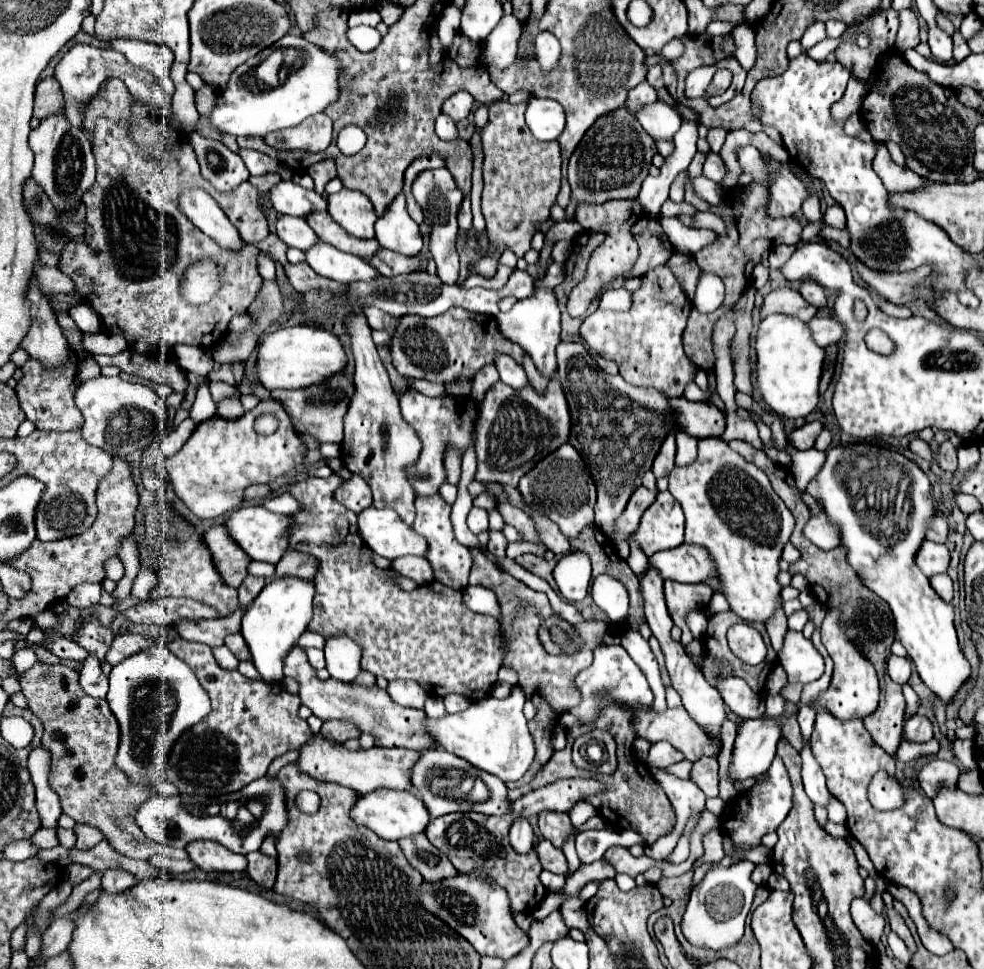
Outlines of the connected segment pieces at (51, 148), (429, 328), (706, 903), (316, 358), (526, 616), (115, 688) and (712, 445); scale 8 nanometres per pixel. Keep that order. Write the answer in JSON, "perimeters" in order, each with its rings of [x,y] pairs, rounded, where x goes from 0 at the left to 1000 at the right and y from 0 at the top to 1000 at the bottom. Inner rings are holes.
{"perimeters":[[[[54,117],[46,123],[42,123],[40,131],[32,135],[29,150],[36,156],[36,172],[34,172],[34,185],[46,195],[54,212],[62,218],[62,222],[68,220],[68,214],[82,207],[82,201],[95,191],[97,187],[97,164],[92,158],[92,146],[82,133],[74,131],[66,117]]],[[[458,317],[458,321],[452,321],[450,325],[436,329],[426,325],[408,327],[401,350],[397,354],[399,377],[410,389],[434,391],[440,395],[481,391],[483,383],[487,383],[495,375],[501,375],[503,368],[509,364],[521,368],[525,375],[532,375],[534,362],[507,344],[499,325],[487,325],[471,321],[466,317]]],[[[754,889],[742,895],[725,895],[716,903],[716,907],[704,915],[698,940],[694,944],[694,963],[702,971],[702,975],[718,977],[718,979],[737,979],[747,975],[755,967],[755,957],[759,942],[763,938],[769,913],[763,909],[766,897],[763,889]]],[[[300,335],[267,346],[259,379],[261,391],[271,401],[302,401],[328,395],[336,387],[349,383],[353,379],[353,366],[347,352],[336,342],[314,335]]],[[[477,564],[479,573],[481,573],[481,585],[479,585],[479,593],[477,593],[477,604],[491,604],[497,606],[499,610],[505,612],[507,624],[509,624],[509,653],[511,659],[515,662],[515,674],[511,680],[511,686],[521,688],[527,695],[527,705],[534,707],[534,717],[538,723],[542,723],[545,731],[544,742],[538,744],[538,756],[542,761],[544,767],[544,783],[540,787],[540,792],[536,794],[536,798],[532,800],[532,804],[526,806],[516,807],[514,811],[516,814],[522,814],[538,808],[542,804],[542,800],[558,785],[558,781],[562,779],[560,773],[560,754],[566,748],[570,736],[574,736],[576,732],[588,728],[590,717],[582,707],[584,697],[595,690],[592,686],[599,686],[603,680],[603,670],[609,666],[609,659],[617,653],[617,645],[613,641],[595,641],[586,645],[586,653],[592,662],[590,670],[584,672],[582,676],[558,676],[554,672],[554,668],[550,666],[546,651],[550,647],[550,643],[558,637],[566,637],[564,631],[558,624],[558,618],[554,612],[542,610],[538,608],[534,602],[525,600],[521,593],[507,589],[501,579],[497,575],[493,575],[487,567]]],[[[168,664],[145,670],[139,676],[129,678],[121,686],[117,686],[111,697],[109,723],[111,723],[113,734],[117,736],[121,750],[123,750],[123,769],[121,769],[121,777],[119,777],[117,787],[123,796],[127,796],[131,800],[131,804],[135,808],[145,808],[145,806],[158,808],[160,802],[166,802],[168,779],[174,773],[174,769],[178,767],[178,763],[194,748],[208,742],[210,736],[214,734],[214,723],[212,723],[208,711],[204,709],[204,705],[200,703],[198,695],[194,692],[194,688],[188,682],[184,682],[182,678],[178,678],[170,670]]],[[[721,451],[721,453],[710,453],[710,470],[708,474],[698,480],[698,482],[686,482],[682,488],[680,488],[680,509],[692,519],[694,527],[696,527],[696,560],[708,560],[708,562],[714,562],[721,567],[727,583],[729,583],[729,589],[731,589],[731,600],[733,600],[733,612],[739,616],[741,624],[743,624],[743,631],[747,631],[751,637],[755,637],[757,641],[771,641],[771,643],[777,643],[784,633],[788,631],[790,622],[794,620],[794,604],[790,602],[790,591],[792,591],[792,575],[794,575],[794,569],[796,569],[796,562],[802,558],[804,550],[806,550],[806,544],[808,544],[808,536],[804,531],[804,527],[798,523],[798,519],[792,515],[792,511],[786,507],[779,490],[769,484],[765,478],[757,476],[751,467],[743,465],[741,459],[735,455],[735,453],[727,453],[727,451]]]]}

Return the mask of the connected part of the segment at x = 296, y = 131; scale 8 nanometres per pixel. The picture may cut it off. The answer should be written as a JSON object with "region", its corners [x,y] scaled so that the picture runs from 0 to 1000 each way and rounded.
{"region":[[[324,117],[302,131],[294,131],[292,135],[282,135],[279,139],[269,139],[269,150],[290,156],[290,154],[308,154],[308,156],[330,156],[330,152],[336,148],[336,135],[338,125]]]}

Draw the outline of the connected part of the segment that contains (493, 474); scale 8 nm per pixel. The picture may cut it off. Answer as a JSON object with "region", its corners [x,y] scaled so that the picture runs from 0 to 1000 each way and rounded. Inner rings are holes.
{"region":[[[564,391],[556,399],[556,408],[546,408],[540,397],[529,404],[503,395],[487,418],[487,437],[483,451],[485,465],[485,488],[483,494],[489,498],[515,498],[525,503],[527,494],[538,488],[550,474],[570,461],[578,451],[580,430],[578,420]]]}

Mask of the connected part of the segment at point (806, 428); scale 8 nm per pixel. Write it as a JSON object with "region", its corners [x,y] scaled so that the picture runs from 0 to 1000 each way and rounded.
{"region":[[[824,434],[824,437],[818,437],[816,441],[808,443],[802,449],[802,455],[808,463],[824,463],[834,445],[836,445],[836,437],[834,434]]]}

